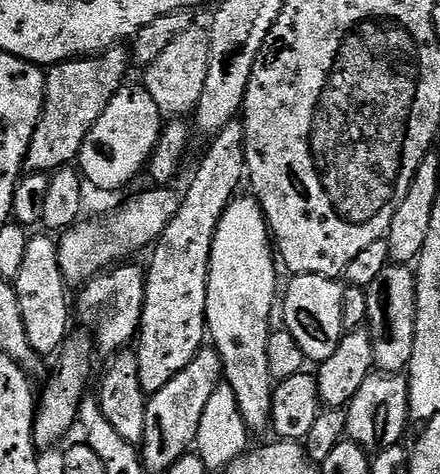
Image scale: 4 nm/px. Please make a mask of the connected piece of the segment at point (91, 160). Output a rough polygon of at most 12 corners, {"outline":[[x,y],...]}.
{"outline":[[142,85],[122,86],[76,160],[114,191],[143,174],[164,117]]}

